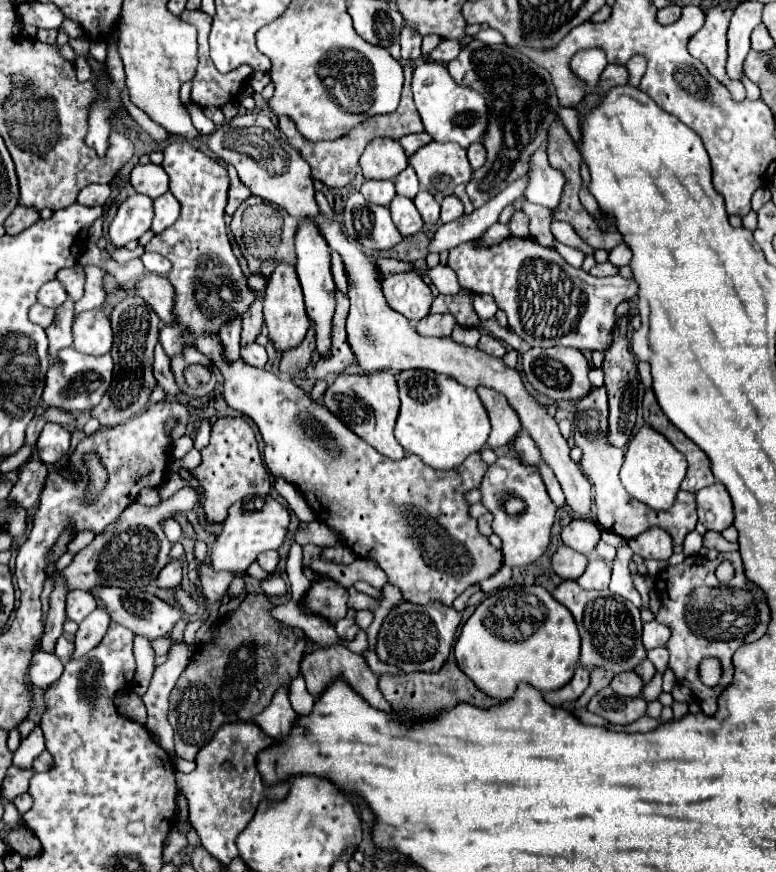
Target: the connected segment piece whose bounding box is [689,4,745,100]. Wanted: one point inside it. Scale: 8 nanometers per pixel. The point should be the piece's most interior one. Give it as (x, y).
(709, 44)

